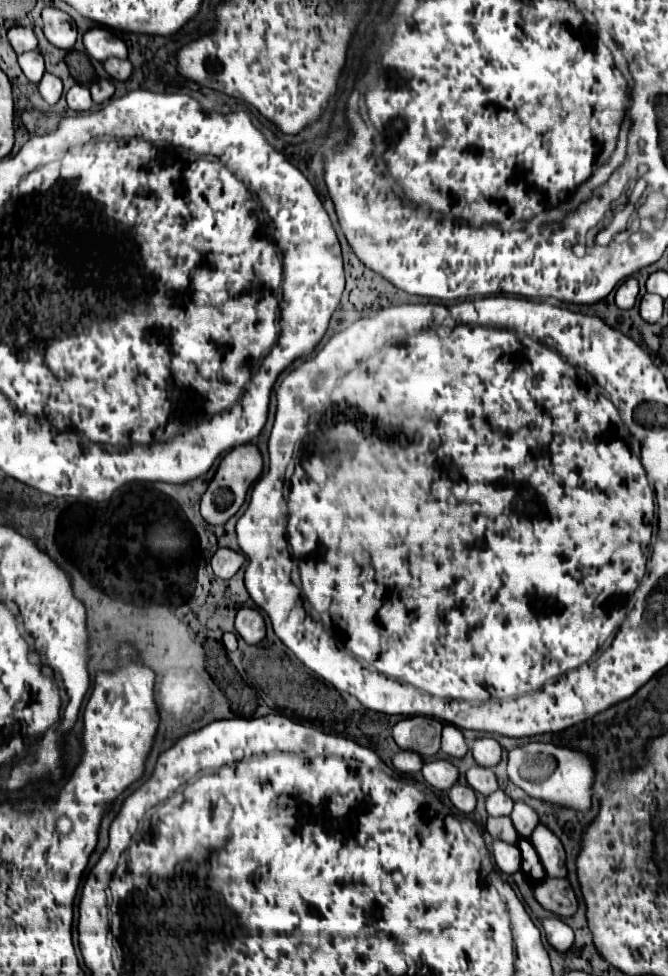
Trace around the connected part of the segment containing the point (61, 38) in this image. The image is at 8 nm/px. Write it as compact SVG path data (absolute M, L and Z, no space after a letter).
M44 8L42 20L44 20L44 34L56 48L70 50L74 46L76 24L66 12L62 12L58 8Z

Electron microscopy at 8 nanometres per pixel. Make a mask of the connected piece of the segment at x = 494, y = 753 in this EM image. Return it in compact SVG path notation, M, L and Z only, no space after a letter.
M478 738L472 742L472 754L474 754L474 760L476 764L480 766L496 766L502 758L502 748L500 744L494 740L494 738Z

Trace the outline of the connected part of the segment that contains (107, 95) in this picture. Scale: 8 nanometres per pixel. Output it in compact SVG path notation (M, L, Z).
M98 80L98 82L94 82L90 86L90 92L92 92L92 100L96 104L104 104L104 102L108 102L112 98L114 86L112 86L110 80Z

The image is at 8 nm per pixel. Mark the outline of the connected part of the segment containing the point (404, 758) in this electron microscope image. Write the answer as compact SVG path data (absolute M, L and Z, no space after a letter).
M400 750L394 758L392 758L392 764L396 770L404 772L404 774L412 774L412 772L418 772L422 768L422 758L416 754L416 752L406 752L406 750Z

